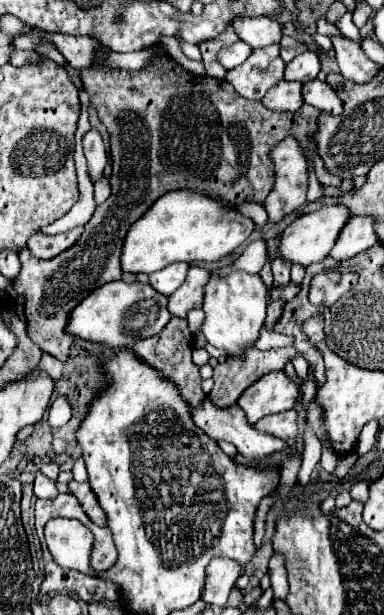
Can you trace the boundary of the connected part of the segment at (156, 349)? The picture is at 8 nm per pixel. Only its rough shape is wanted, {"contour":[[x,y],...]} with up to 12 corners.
{"contour":[[187,319],[131,347],[191,403],[203,399]]}

